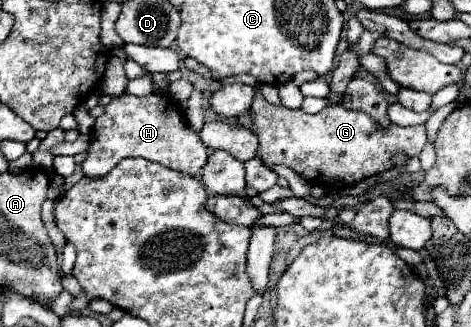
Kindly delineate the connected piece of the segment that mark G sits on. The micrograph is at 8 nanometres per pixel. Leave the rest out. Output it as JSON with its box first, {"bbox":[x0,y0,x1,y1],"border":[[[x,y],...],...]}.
{"bbox":[250,90,426,188],"border":[[[258,90],[250,110],[252,110],[252,122],[254,122],[252,132],[258,136],[258,142],[260,142],[260,146],[256,150],[256,158],[264,160],[264,166],[270,166],[270,170],[274,170],[274,166],[288,166],[296,174],[306,178],[308,182],[324,182],[324,184],[318,184],[318,186],[326,186],[326,188],[336,188],[338,184],[342,188],[342,186],[362,182],[362,180],[378,174],[378,172],[384,172],[384,170],[392,168],[390,158],[398,150],[406,152],[408,156],[418,156],[422,152],[422,148],[426,146],[426,130],[424,130],[424,126],[402,127],[390,124],[388,130],[380,130],[370,120],[368,114],[346,110],[340,104],[330,104],[324,110],[320,110],[318,114],[310,116],[310,114],[304,114],[302,110],[274,106],[274,104],[266,102],[264,96],[260,94],[260,90]]]}

